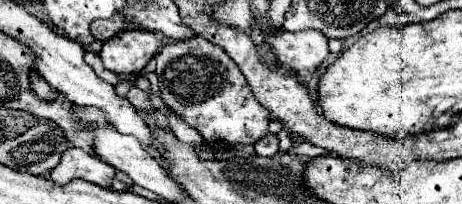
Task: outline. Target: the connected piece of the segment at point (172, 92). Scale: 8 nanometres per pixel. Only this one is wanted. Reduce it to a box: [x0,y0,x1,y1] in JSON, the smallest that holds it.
[156,36,268,146]

